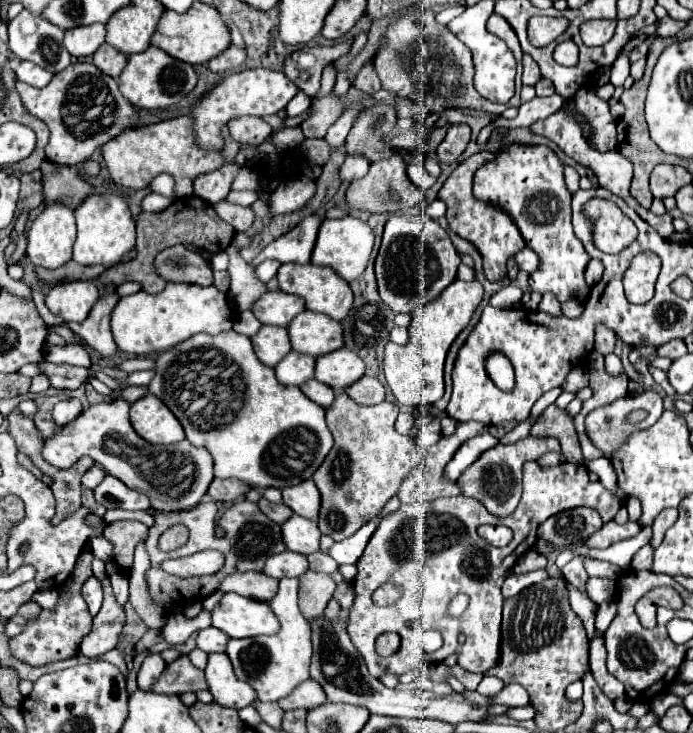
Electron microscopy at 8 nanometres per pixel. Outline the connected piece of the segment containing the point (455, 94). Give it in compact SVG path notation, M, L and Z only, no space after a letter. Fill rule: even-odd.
M414 8L414 10L410 10L410 14L398 18L396 22L392 22L384 30L384 34L380 38L380 44L376 48L376 54L374 54L374 58L376 58L374 68L378 72L382 88L386 92L398 94L398 98L406 98L406 100L414 102L418 108L422 108L428 114L442 114L444 110L450 110L450 108L472 108L472 110L478 110L478 112L488 112L488 114L500 116L510 106L518 108L522 104L520 92L523 86L523 52L512 26L500 14L492 14L490 20L488 20L488 30L508 44L508 48L512 50L512 54L518 62L516 94L506 104L496 104L496 102L490 102L484 96L480 96L474 88L474 66L472 66L470 48L466 48L466 44L460 42L446 26L438 24L434 20L434 16L436 16L436 12L430 10L430 8ZM422 36L430 36L430 38L438 40L438 46L430 48L428 54L430 54L430 62L438 70L442 70L442 72L446 70L446 84L422 84Z

